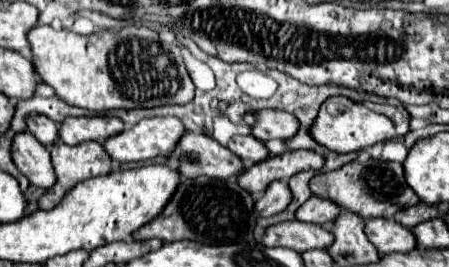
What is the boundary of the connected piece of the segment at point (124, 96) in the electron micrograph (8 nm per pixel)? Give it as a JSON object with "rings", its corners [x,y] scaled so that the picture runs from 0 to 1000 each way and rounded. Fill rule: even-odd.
{"rings":[[[82,94],[65,124],[65,161],[91,303],[114,318],[131,371],[198,416],[412,393],[434,356],[403,176],[390,146],[354,139],[354,116],[332,101],[287,94],[261,124],[229,116],[185,139],[149,109],[122,116],[114,94]]]}

